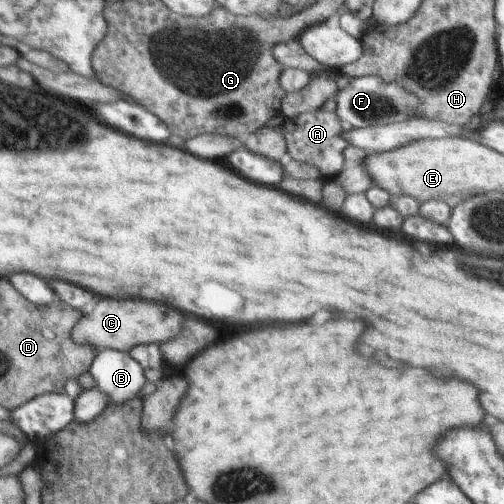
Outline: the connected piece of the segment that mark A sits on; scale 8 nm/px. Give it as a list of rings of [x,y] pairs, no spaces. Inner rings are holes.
[[[323,108],[299,114],[294,118],[286,118],[282,124],[287,152],[296,161],[316,165],[321,170],[324,181],[336,178],[348,164],[342,154],[342,150],[350,145],[345,141],[347,128],[336,112],[326,111]]]

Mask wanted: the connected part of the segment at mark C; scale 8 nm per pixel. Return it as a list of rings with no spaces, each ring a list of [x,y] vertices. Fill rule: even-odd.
[[[128,298],[128,300],[100,300],[89,314],[83,314],[80,321],[73,328],[73,338],[78,343],[92,345],[99,352],[102,349],[112,349],[120,352],[128,352],[137,345],[150,343],[165,343],[176,336],[184,328],[184,316],[164,304],[148,302],[140,298]]]

